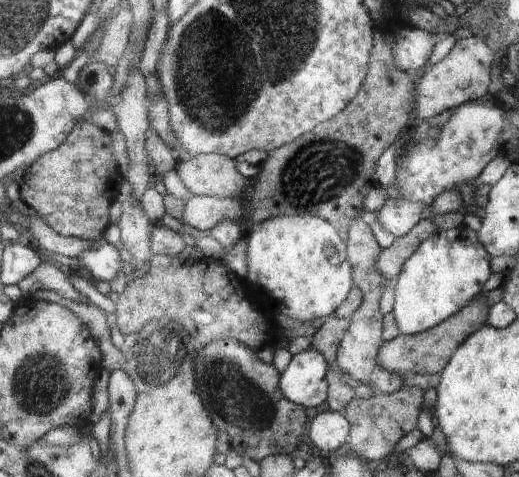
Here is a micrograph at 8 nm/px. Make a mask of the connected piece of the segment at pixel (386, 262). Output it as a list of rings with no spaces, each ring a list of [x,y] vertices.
[[[431,218],[420,221],[414,229],[403,237],[397,237],[390,247],[382,248],[376,263],[377,270],[388,276],[388,279],[396,281],[403,271],[406,260],[418,249],[418,246],[428,239],[437,227]]]

